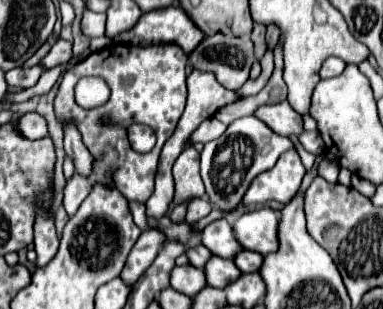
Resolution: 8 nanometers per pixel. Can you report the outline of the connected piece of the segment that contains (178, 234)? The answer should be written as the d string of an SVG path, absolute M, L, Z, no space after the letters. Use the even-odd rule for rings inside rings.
M148 217L148 225L166 231L168 239L182 239L182 243L186 243L186 247L200 245L200 239L198 239L200 233L192 233L188 223L170 223L170 219L166 219L166 217L162 217L160 221Z

